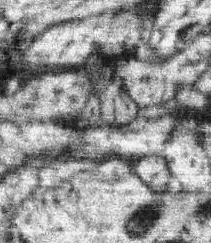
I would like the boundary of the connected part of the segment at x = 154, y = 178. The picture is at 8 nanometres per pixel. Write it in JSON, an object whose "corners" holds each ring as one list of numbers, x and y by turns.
{"corners":[[162,153,133,158,133,173,137,174,155,193,161,193,174,182]]}

